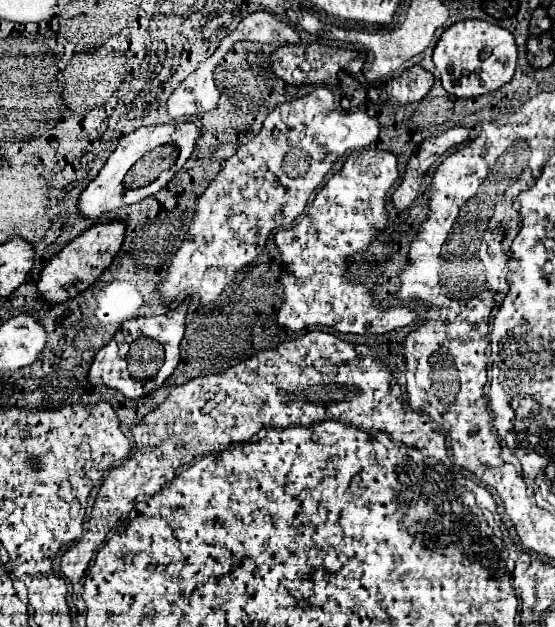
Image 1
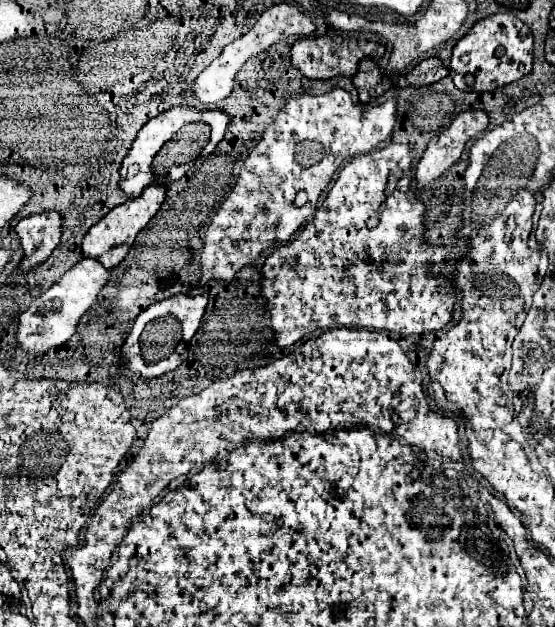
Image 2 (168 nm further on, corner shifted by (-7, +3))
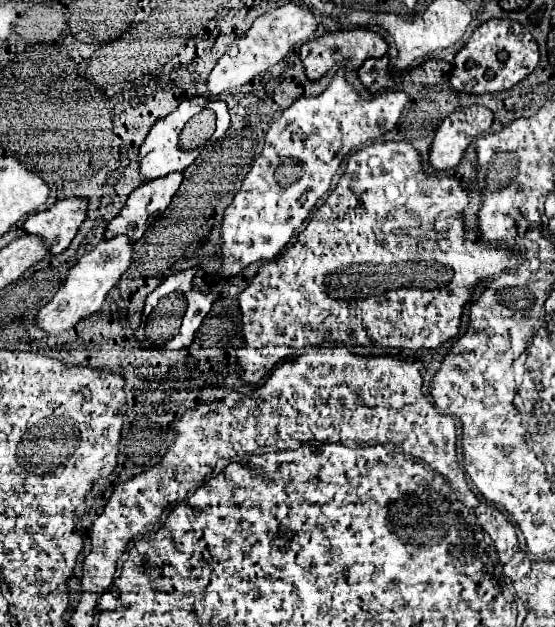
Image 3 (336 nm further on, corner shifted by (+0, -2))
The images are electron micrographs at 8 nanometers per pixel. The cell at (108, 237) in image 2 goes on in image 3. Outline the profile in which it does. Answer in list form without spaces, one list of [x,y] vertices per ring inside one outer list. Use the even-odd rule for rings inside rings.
[[[171,173],[139,185],[129,195],[121,213],[113,221],[109,221],[105,229],[105,239],[127,235],[131,241],[137,241],[147,231],[151,221],[167,209],[181,179],[181,173]]]

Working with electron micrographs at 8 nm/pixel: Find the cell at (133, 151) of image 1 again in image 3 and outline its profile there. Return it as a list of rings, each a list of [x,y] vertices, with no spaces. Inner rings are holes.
[[[195,97],[195,99],[183,101],[171,115],[167,115],[167,117],[163,117],[161,121],[153,123],[153,127],[149,129],[145,141],[143,141],[141,149],[139,149],[139,153],[141,153],[141,157],[139,157],[139,175],[141,175],[143,181],[159,179],[159,177],[165,177],[165,175],[169,175],[169,173],[183,172],[183,169],[187,167],[187,159],[197,159],[199,151],[189,151],[189,153],[179,151],[177,141],[179,141],[179,133],[181,133],[183,125],[185,125],[193,115],[197,115],[197,113],[203,111],[203,109],[211,109],[216,115],[216,129],[210,141],[215,142],[225,135],[225,131],[229,129],[229,113],[227,113],[227,105],[225,105],[223,101],[209,101],[209,99],[203,99],[203,97]]]

